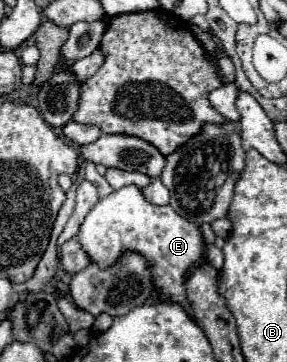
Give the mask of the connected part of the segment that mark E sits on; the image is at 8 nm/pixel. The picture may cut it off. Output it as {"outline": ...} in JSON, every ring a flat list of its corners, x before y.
{"outline":[[135,185,113,191,111,195,97,201,97,205,87,213,77,241,83,245,85,253,91,257,99,269,109,269,127,251,135,251,145,257,151,267,153,291,157,291,159,301,177,303,187,313,191,313,191,303,187,301,187,273,203,263,203,235,197,225,189,223,185,217,177,215,171,205,151,205,145,201,143,193]]}

